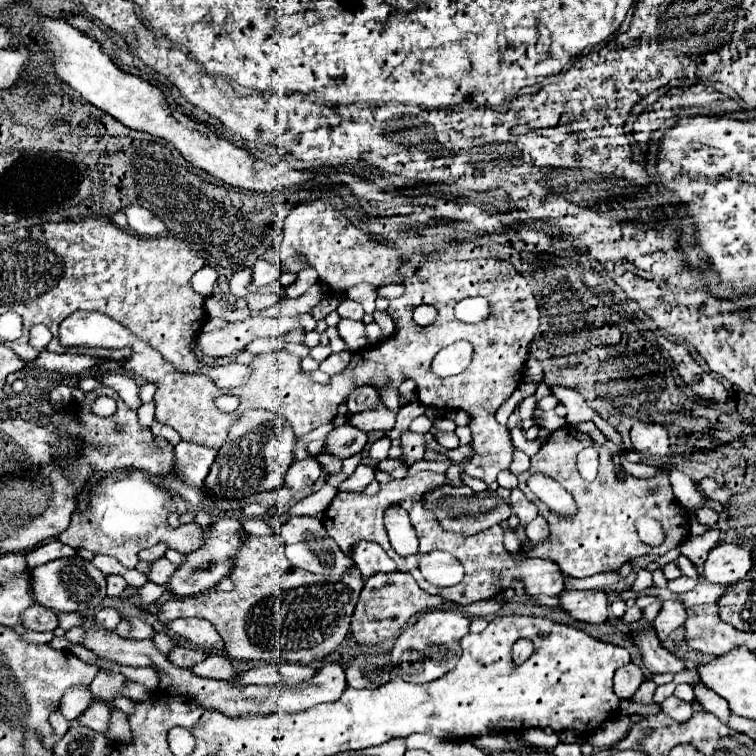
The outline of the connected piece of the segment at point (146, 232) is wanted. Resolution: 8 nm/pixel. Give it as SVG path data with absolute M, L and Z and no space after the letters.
M130 204L126 208L122 208L124 216L128 218L130 228L138 234L138 236L160 236L166 232L164 222L154 216L152 212L148 212L144 206L140 204Z

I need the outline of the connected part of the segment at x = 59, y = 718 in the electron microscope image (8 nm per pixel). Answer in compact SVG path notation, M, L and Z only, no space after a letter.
M60 710L52 712L52 716L50 716L50 724L52 724L52 730L54 730L58 736L64 736L64 734L68 732L68 726L70 726L70 722L62 716Z

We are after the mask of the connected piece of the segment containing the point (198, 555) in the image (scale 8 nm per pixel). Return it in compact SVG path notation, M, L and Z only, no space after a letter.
M220 518L216 524L212 524L208 530L204 530L204 546L192 554L186 556L186 562L172 574L170 578L170 592L178 597L194 596L200 592L206 592L214 588L228 572L230 564L228 560L234 560L238 550L244 544L246 532L242 524L236 518Z

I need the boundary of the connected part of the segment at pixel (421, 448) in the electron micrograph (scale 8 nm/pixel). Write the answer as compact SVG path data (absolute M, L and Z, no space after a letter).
M406 430L402 434L402 450L404 450L404 456L402 460L406 464L414 464L416 460L420 460L426 452L426 446L424 446L424 434L416 434L416 432L410 432Z

